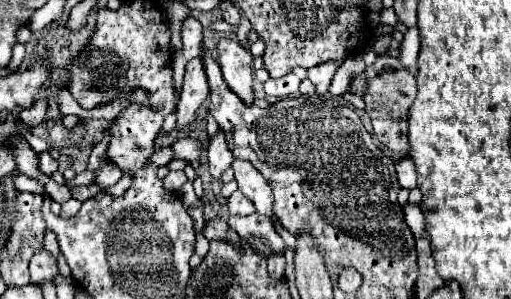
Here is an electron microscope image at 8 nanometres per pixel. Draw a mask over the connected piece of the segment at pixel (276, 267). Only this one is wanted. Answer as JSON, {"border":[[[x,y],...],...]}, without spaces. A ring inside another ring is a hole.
{"border":[[[273,256],[267,262],[269,262],[269,266],[267,266],[269,276],[275,278],[275,280],[281,280],[283,278],[283,272],[285,272],[285,258],[283,256]]]}

